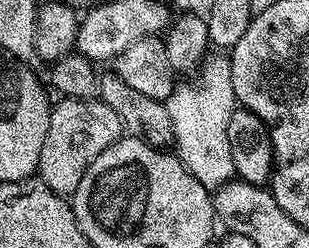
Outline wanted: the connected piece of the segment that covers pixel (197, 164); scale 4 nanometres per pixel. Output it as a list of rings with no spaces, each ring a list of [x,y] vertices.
[[[213,54],[202,63],[199,71],[192,77],[190,84],[178,83],[172,94],[163,103],[167,106],[167,114],[171,114],[175,155],[182,166],[191,173],[204,188],[216,190],[223,187],[228,180],[234,179],[233,159],[231,158],[231,142],[227,142],[227,122],[231,122],[231,114],[238,107],[235,90],[231,86],[231,66],[229,56]]]

